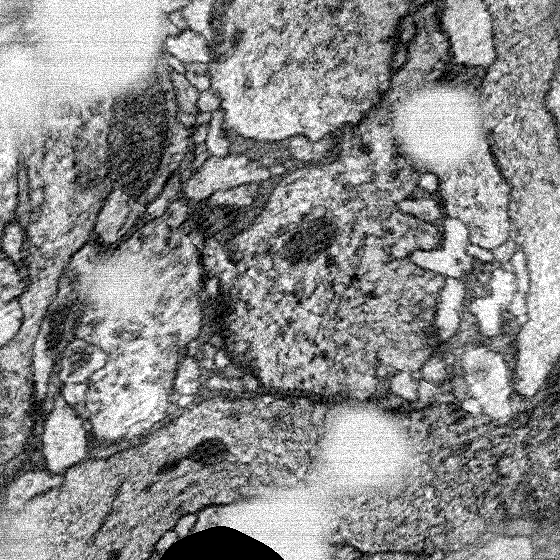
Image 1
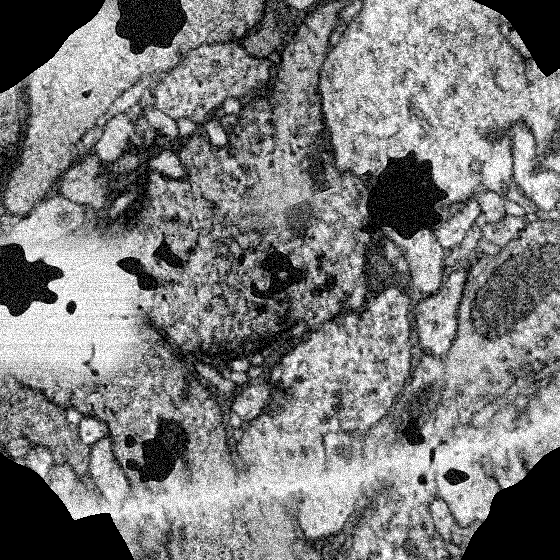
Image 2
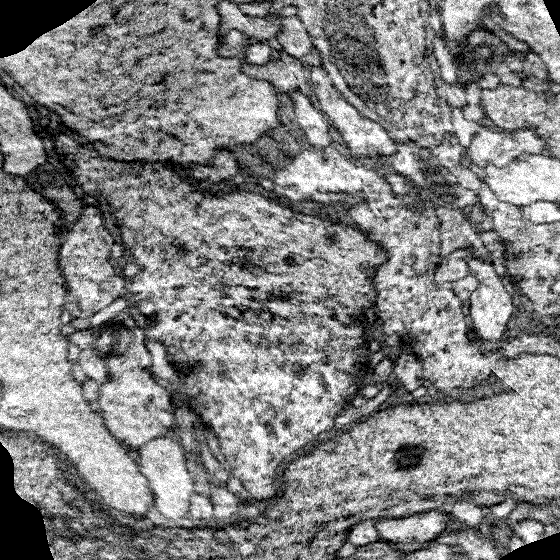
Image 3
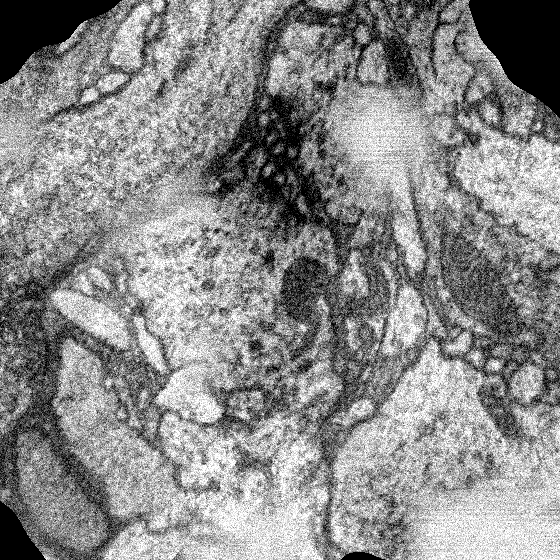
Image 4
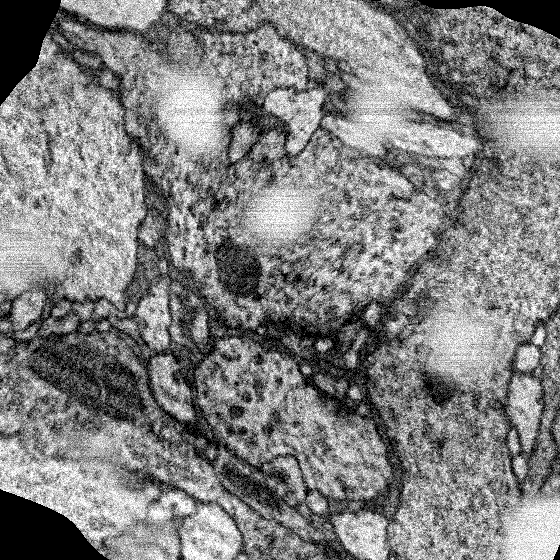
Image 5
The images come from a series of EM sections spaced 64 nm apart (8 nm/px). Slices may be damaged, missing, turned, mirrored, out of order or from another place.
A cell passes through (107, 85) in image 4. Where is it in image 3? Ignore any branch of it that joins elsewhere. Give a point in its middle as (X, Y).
(364, 533)

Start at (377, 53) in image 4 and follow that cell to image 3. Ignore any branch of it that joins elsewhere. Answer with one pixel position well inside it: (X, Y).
(452, 267)

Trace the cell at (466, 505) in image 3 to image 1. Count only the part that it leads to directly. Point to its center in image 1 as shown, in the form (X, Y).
(184, 524)

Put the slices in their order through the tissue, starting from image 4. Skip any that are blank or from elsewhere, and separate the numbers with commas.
4, 5, 1, 2, 3

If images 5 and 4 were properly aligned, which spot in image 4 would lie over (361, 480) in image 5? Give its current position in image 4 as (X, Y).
(314, 41)

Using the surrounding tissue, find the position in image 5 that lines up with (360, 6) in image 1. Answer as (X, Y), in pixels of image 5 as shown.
(45, 85)

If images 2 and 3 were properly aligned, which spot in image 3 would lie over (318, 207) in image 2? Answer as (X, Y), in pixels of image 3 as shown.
(248, 245)

